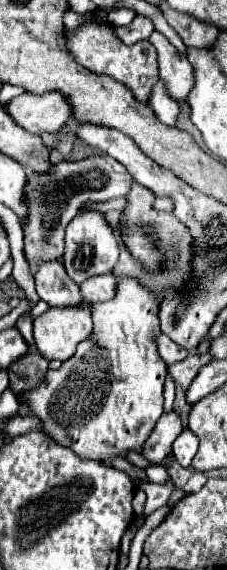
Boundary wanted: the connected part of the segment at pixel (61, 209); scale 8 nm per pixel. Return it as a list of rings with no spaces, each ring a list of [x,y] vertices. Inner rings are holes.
[[[106,154],[76,162],[56,162],[52,164],[50,172],[30,174],[24,186],[24,204],[28,208],[28,216],[22,220],[24,256],[30,272],[36,274],[42,264],[60,260],[64,256],[66,226],[82,204],[86,204],[88,200],[106,202],[110,198],[124,196],[130,190],[130,182],[132,176],[128,174],[128,170]]]

